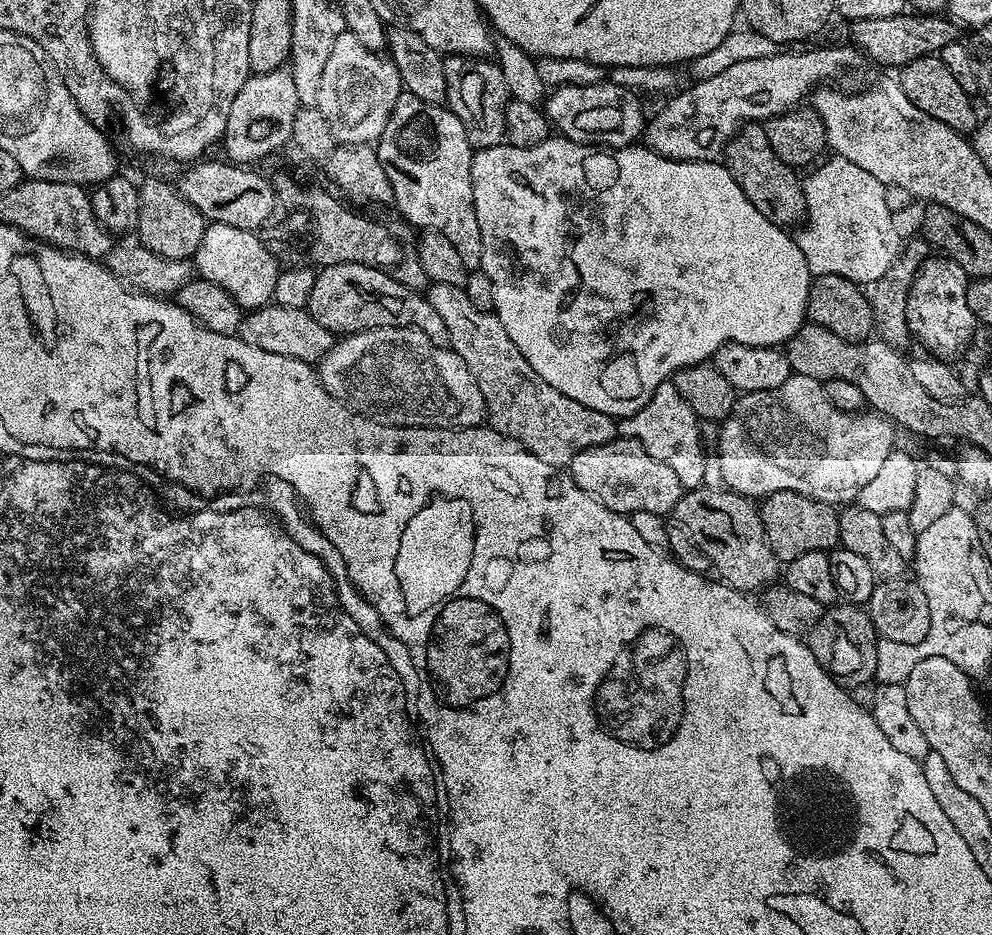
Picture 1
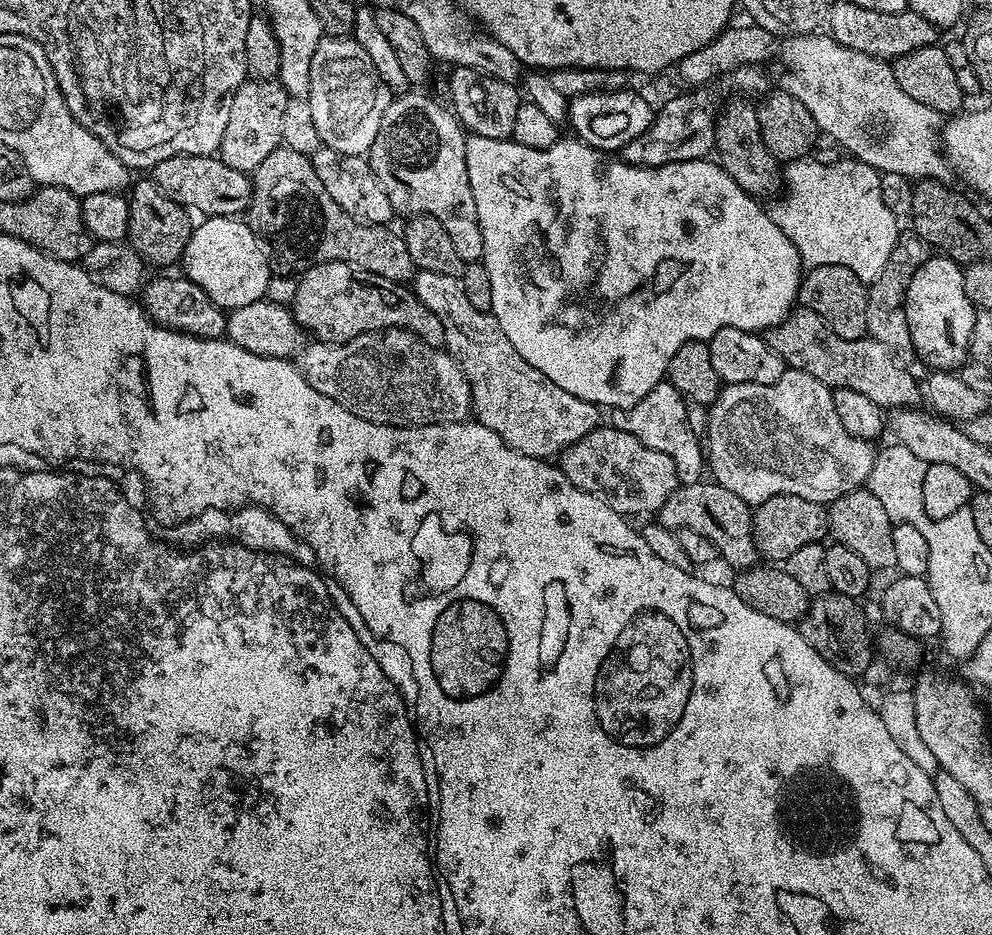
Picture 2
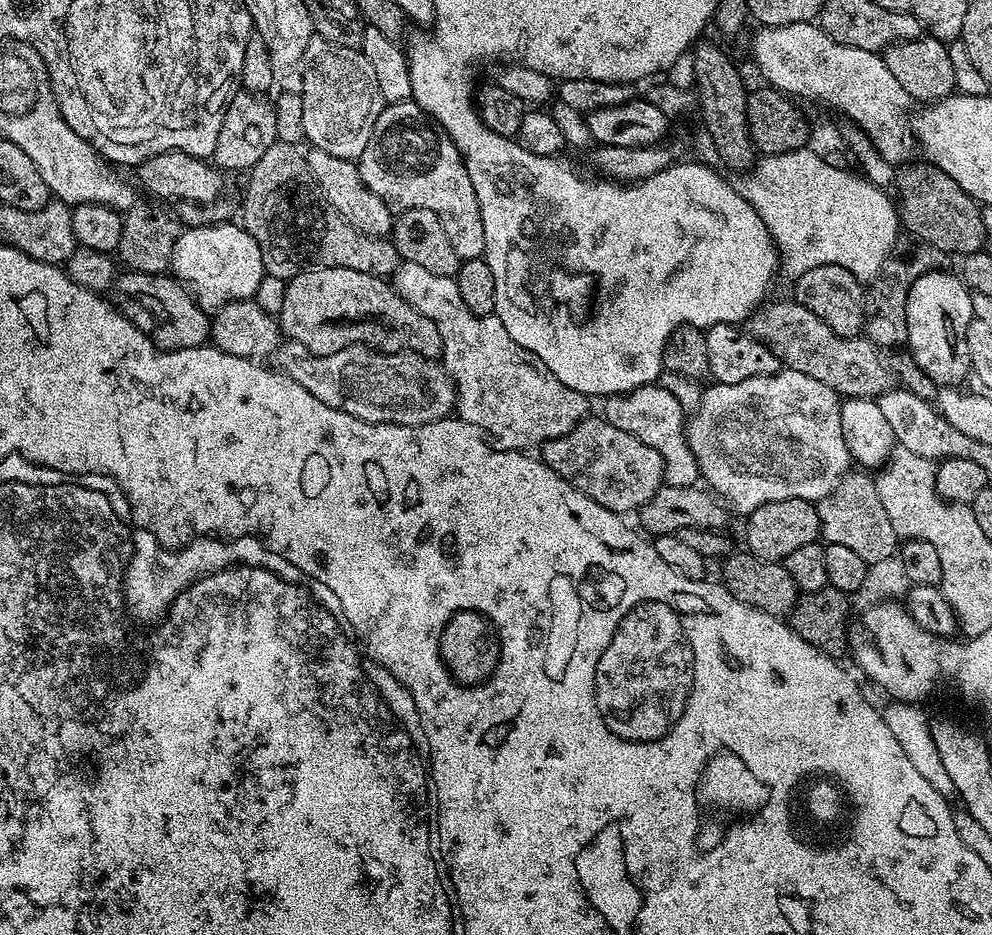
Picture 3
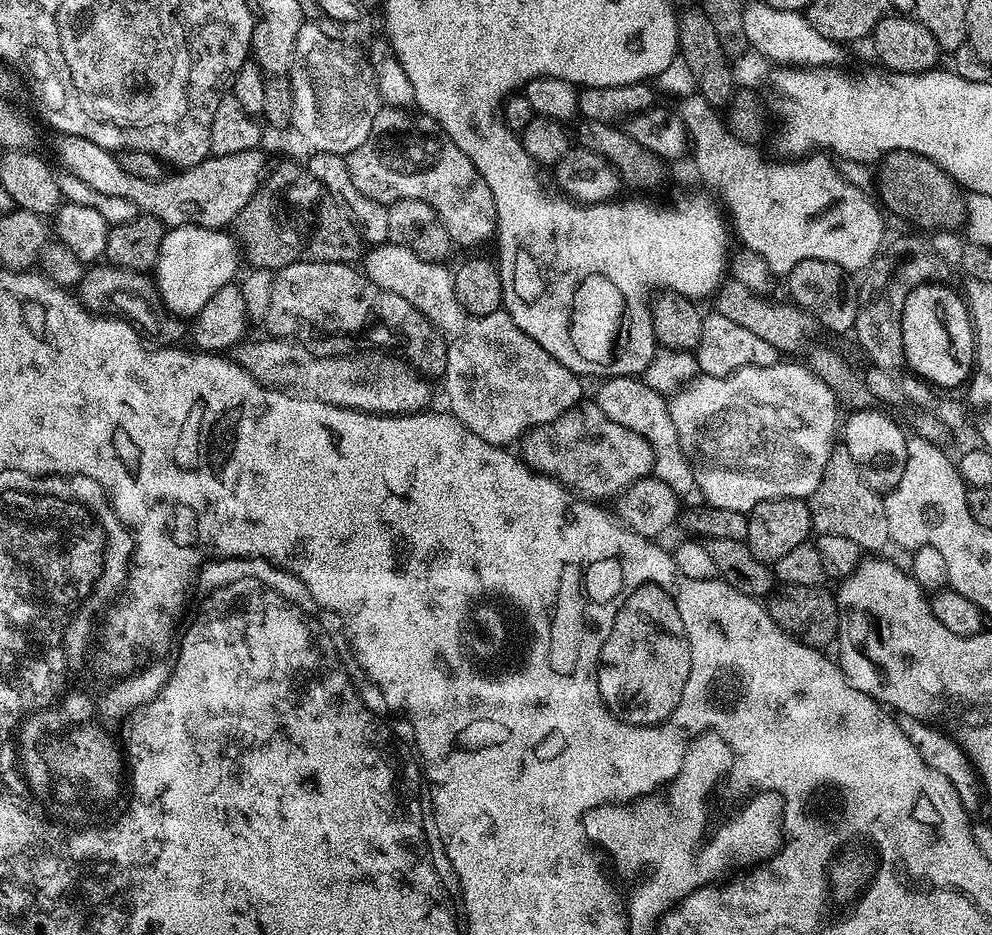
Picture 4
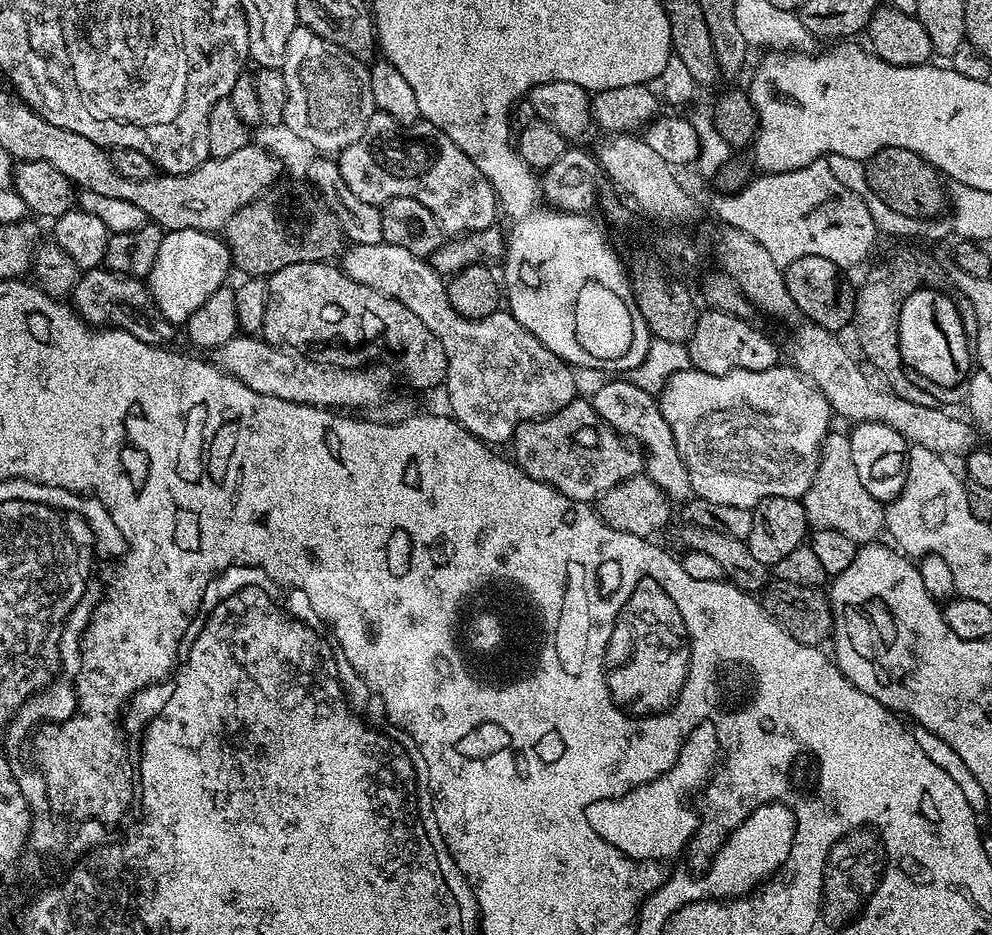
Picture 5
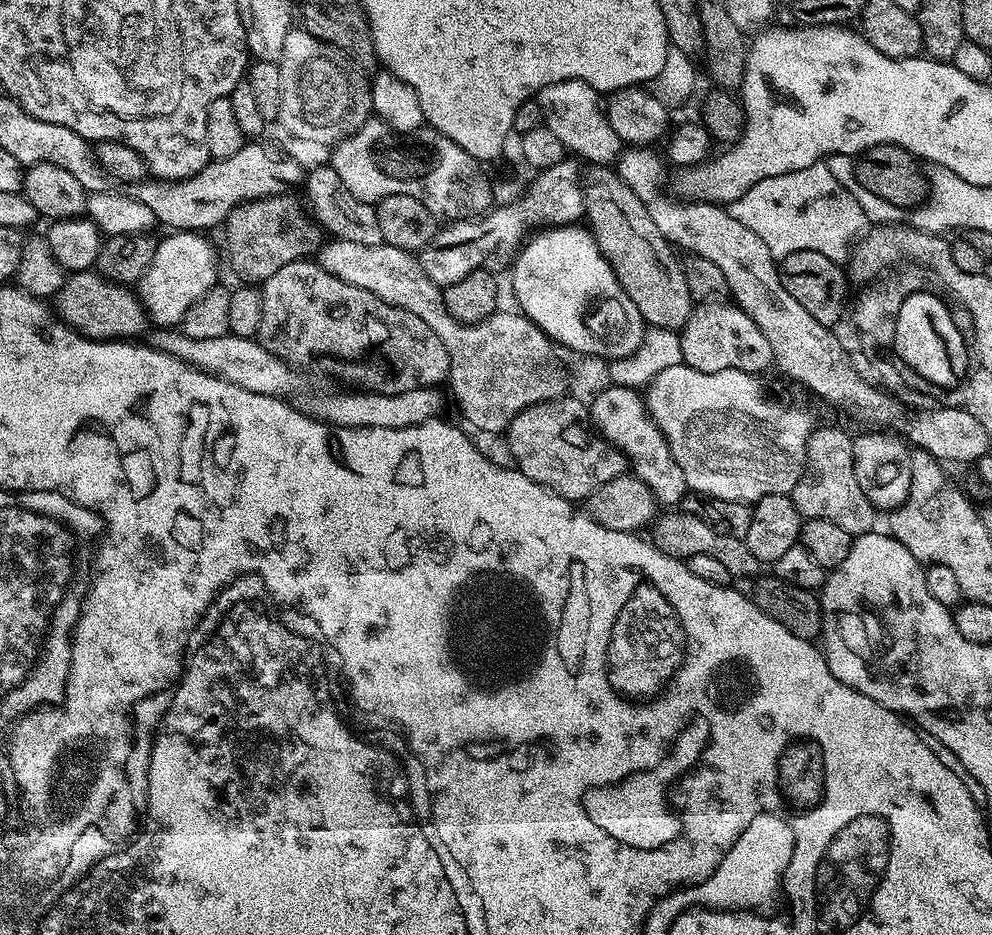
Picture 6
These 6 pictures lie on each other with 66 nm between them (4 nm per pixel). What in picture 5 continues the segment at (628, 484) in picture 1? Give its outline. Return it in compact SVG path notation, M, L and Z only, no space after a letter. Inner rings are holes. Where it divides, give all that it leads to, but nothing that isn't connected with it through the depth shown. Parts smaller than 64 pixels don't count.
M583 398L571 400L552 416L522 422L511 438L510 447L514 463L526 475L557 488L562 495L577 504L599 501L606 490L642 472L641 453L606 421L601 420L591 403Z

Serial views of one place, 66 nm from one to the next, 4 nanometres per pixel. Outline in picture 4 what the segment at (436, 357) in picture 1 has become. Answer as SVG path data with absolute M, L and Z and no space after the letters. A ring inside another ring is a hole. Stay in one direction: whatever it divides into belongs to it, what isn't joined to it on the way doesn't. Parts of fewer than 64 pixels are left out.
M268 338L241 343L235 349L234 359L241 364L259 384L275 386L280 390L291 390L309 400L326 402L339 408L353 408L356 412L371 412L381 416L406 416L423 412L432 400L432 388L427 379L417 372L407 359L399 355L387 356L384 352L368 352L365 356L315 356L300 344L292 344L288 338Z

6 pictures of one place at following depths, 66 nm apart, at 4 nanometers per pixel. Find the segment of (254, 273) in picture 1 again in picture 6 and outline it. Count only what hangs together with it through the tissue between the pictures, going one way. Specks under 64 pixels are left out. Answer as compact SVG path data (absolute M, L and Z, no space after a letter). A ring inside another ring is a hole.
M176 230L157 243L154 258L138 281L140 305L153 325L164 330L179 325L186 310L218 284L216 252L204 236L196 230Z

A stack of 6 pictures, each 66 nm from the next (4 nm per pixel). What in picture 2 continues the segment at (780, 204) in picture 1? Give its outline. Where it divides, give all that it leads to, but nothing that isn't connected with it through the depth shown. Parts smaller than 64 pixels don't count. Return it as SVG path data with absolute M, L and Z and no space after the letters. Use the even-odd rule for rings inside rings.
M751 99L732 100L728 105L719 109L716 117L716 146L715 159L720 167L742 186L751 196L765 198L775 197L782 188L782 164L766 150L766 142L762 142L762 130L758 130L758 114L756 104ZM717 156L717 157L716 157ZM776 192L776 193L775 193Z

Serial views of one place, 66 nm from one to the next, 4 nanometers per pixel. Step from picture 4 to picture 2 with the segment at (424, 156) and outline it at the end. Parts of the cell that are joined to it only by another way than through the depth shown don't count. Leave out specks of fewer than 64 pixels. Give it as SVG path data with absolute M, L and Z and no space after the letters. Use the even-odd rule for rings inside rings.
M409 90L397 95L382 114L382 126L374 146L366 157L374 170L386 198L390 198L393 213L408 212L409 217L436 216L450 234L454 250L465 262L476 262L485 255L482 250L482 230L478 226L478 210L466 174L464 153L465 129L447 107L423 96L423 91Z

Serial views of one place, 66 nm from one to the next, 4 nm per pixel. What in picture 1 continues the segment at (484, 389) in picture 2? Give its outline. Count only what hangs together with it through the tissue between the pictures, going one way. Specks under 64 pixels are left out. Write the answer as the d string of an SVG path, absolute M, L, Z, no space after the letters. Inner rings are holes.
M433 283L427 289L426 295L430 306L434 306L434 310L438 310L439 316L442 317L442 322L448 331L448 342L452 351L464 359L466 366L470 366L470 374L474 374L474 378L478 382L478 390L482 390L487 423L497 432L501 432L509 440L515 440L520 447L526 448L538 458L542 458L542 462L559 469L571 465L572 459L582 450L586 450L590 446L602 446L606 442L617 439L618 424L613 417L590 410L586 406L574 402L574 398L566 398L566 394L554 390L554 386L550 386L550 382L542 382L542 378L538 378L538 374L534 374L534 366L530 366L530 362L526 362L526 358L522 358L518 346L514 346L514 342L510 342L510 334L506 334L499 318L492 312L478 310L478 306L474 306L474 302L470 302L470 298L463 288Z

